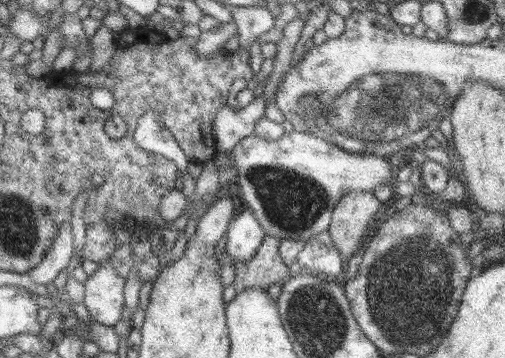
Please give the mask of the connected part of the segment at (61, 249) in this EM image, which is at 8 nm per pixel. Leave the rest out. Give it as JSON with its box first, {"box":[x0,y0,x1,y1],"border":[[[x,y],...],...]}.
{"box":[27,220,72,287],"border":[[[67,220],[57,228],[57,232],[51,238],[51,246],[47,248],[43,258],[35,264],[35,267],[27,271],[33,283],[46,287],[48,283],[53,282],[61,269],[72,267],[69,263],[72,251],[70,231],[70,222]]]}

